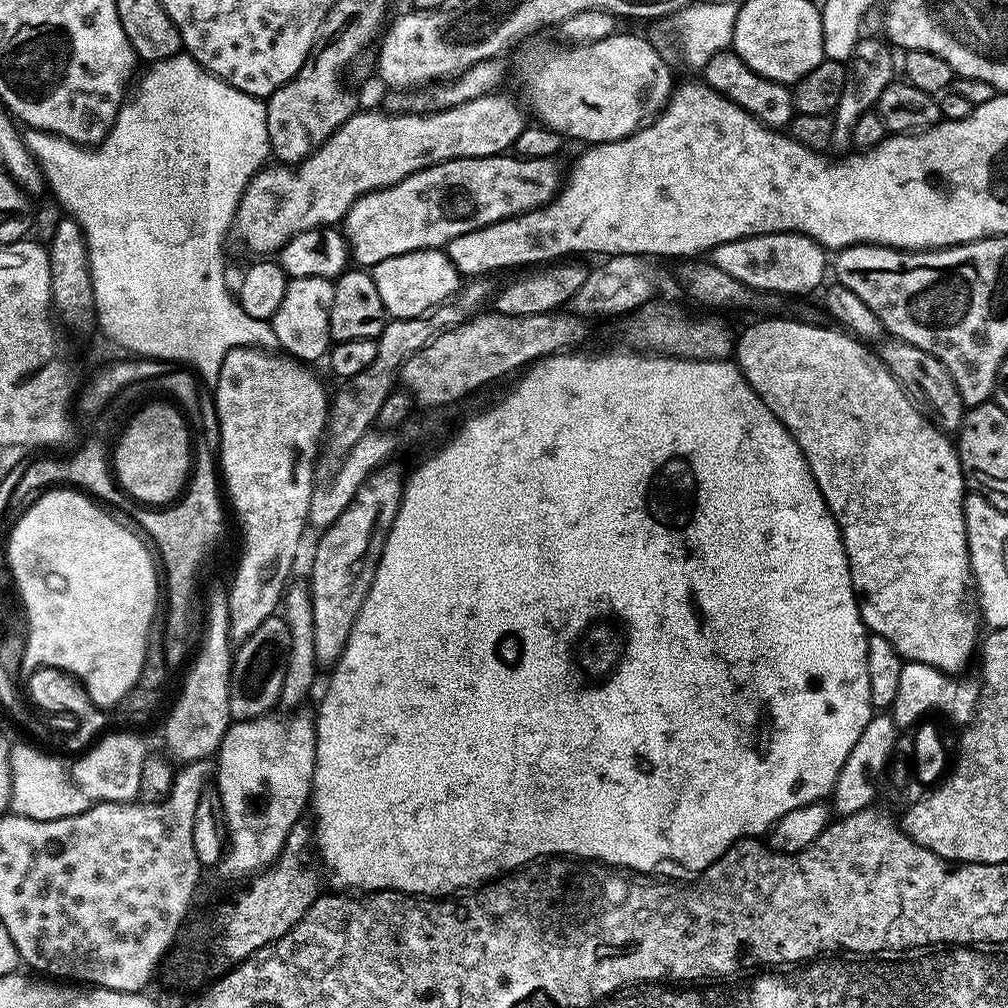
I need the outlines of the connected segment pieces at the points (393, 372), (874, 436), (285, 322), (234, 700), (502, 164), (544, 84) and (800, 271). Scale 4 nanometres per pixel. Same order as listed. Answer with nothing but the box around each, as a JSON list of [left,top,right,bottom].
[[328,278,493,452],[734,318,982,674],[270,278,334,362],[229,615,292,721],[342,154,562,266],[524,30,674,146],[710,232,830,297]]

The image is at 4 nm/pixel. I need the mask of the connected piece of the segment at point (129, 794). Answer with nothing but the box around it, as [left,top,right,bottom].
[70,730,150,804]

